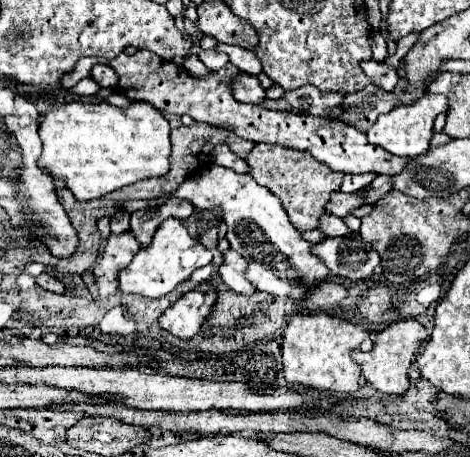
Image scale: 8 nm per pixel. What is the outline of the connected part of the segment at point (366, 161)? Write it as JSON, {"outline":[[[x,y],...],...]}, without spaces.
{"outline":[[[137,50],[135,54],[121,52],[115,60],[109,60],[111,66],[119,74],[119,92],[131,100],[141,100],[153,104],[157,110],[167,114],[189,114],[197,122],[207,122],[219,128],[229,128],[237,136],[253,142],[269,142],[281,144],[287,148],[307,150],[319,162],[325,162],[329,168],[345,174],[361,174],[361,172],[375,172],[393,176],[403,170],[409,158],[399,158],[381,150],[379,146],[369,144],[367,136],[353,126],[345,126],[343,122],[335,120],[329,122],[325,118],[309,116],[309,114],[293,114],[293,112],[275,112],[265,110],[253,104],[241,104],[233,98],[229,90],[229,80],[239,74],[239,70],[229,62],[219,72],[211,72],[205,78],[189,76],[181,66],[175,66],[169,60],[155,56],[149,50]]]}

